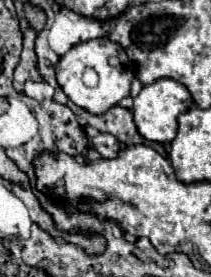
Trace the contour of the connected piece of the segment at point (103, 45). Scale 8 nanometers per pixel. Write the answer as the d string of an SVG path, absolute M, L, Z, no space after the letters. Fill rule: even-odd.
M109 38L87 40L87 42L81 42L81 44L73 46L65 56L59 58L59 62L55 66L55 72L57 72L57 82L63 88L63 92L69 96L69 100L75 102L77 106L89 110L91 114L107 112L111 106L117 106L121 98L129 96L131 80L135 76L133 62L127 58L127 52L119 44L111 42ZM87 68L93 68L99 76L99 82L93 88L83 84L83 72Z

